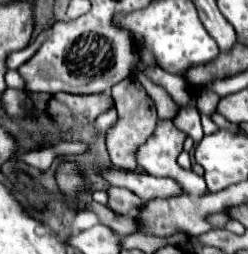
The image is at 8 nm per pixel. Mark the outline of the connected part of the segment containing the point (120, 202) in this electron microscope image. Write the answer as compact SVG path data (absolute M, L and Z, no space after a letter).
M114 186L108 188L108 206L116 214L128 214L132 208L140 208L140 204L142 204L142 200L128 190L114 188Z

